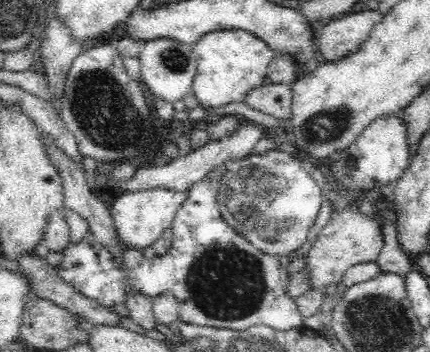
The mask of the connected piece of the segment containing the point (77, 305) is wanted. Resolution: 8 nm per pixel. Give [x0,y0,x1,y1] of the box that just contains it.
[18,253,125,326]

